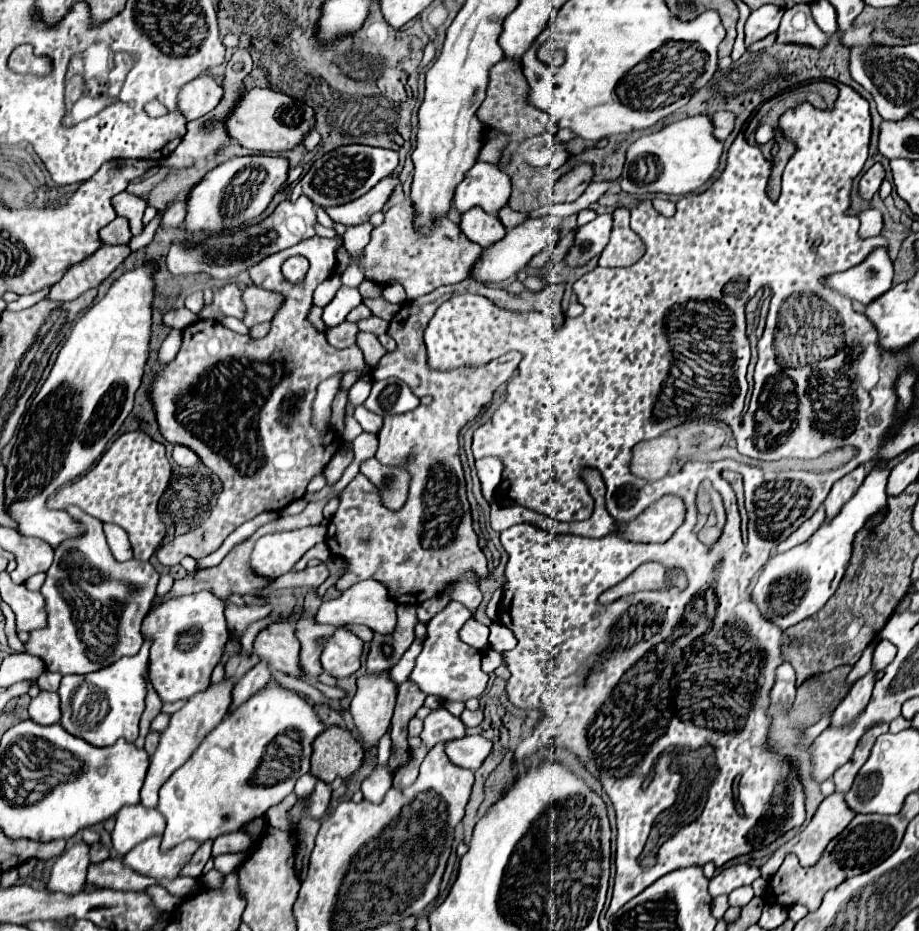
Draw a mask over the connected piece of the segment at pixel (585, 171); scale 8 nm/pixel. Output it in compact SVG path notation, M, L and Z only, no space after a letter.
M589 163L573 165L567 173L559 177L555 185L555 201L557 203L575 201L587 189L587 185L591 183L591 177L593 177L593 167L589 167Z

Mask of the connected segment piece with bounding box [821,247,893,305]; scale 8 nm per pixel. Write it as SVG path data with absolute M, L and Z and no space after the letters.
M875 247L857 267L827 275L825 279L821 279L821 283L849 299L857 299L867 305L891 287L891 279L893 263L889 259L889 251L885 247Z

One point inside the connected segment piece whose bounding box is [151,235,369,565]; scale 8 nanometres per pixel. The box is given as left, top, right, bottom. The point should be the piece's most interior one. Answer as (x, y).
(223, 389)

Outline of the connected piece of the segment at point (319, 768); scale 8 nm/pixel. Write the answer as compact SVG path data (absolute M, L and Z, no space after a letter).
M327 727L313 741L311 773L317 779L331 783L333 779L349 779L363 765L363 747L353 739L349 729Z

